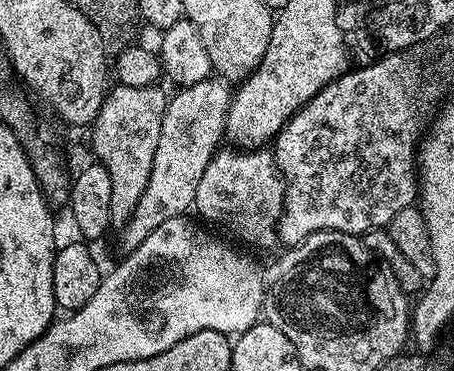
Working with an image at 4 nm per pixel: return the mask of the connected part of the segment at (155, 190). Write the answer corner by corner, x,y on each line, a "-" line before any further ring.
217,77
199,81
190,87
181,87
178,95
168,100
165,105
163,129
159,129
159,146
155,149
155,161
151,161
151,175
147,177
147,189
139,197
139,205
131,213
131,217
120,228
121,236
117,239
120,254
126,256
163,221
176,219
186,214
195,201
195,189
199,189
199,177
207,169
209,160
217,154
225,131
225,115
229,111
231,87
228,82

